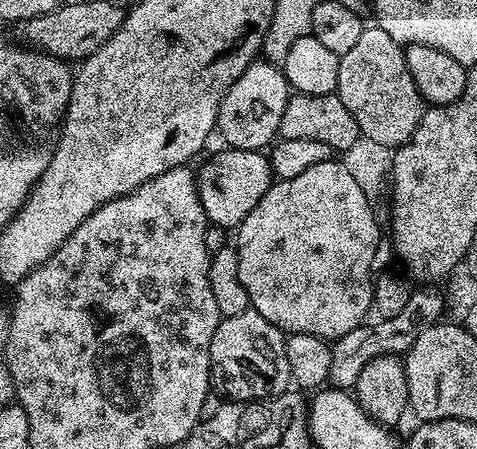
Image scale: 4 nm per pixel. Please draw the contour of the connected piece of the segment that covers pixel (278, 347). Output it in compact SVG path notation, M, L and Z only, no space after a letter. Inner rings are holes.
M248 306L241 314L233 314L232 316L224 316L220 319L217 330L213 334L213 342L211 348L211 386L212 389L220 397L226 398L231 402L242 402L244 400L269 400L272 396L279 396L283 392L288 391L292 387L291 371L289 370L289 358L287 357L287 342L284 333L280 332L277 326L273 326L265 318L261 318L261 314L257 314L254 308Z

